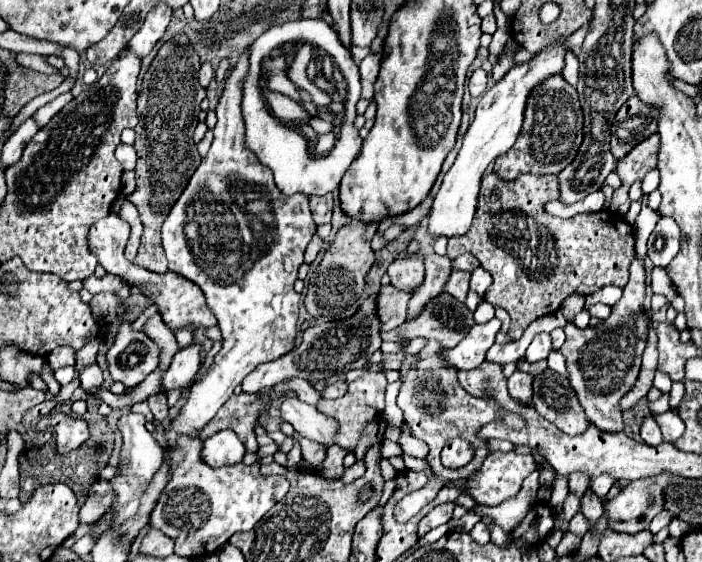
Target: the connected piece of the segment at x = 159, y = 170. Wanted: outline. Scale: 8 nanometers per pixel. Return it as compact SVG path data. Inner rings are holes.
M174 36L158 50L156 58L152 60L152 66L144 74L142 90L138 96L140 122L134 128L134 148L138 154L138 164L134 170L136 190L128 196L128 202L132 202L138 208L144 232L134 264L158 274L168 270L160 242L160 226L202 160L192 140L192 132L198 124L200 102L206 98L206 90L198 84L198 70L200 60L194 48L190 46L188 38Z

